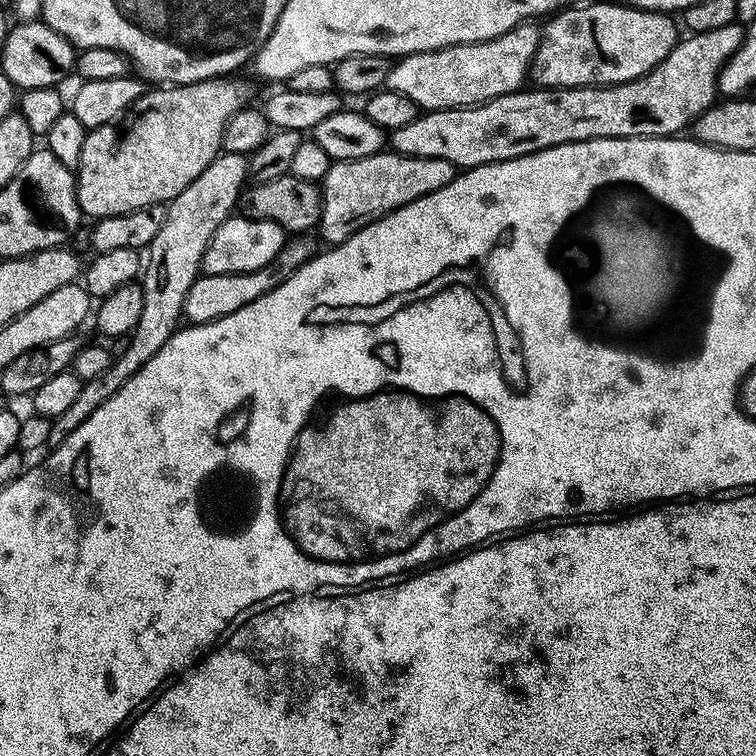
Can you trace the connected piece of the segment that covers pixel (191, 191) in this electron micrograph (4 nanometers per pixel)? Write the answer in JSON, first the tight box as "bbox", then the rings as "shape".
{"bbox":[47,152,249,449],"shape":[[[232,152],[221,153],[167,205],[162,226],[158,234],[154,234],[154,242],[146,249],[146,267],[142,272],[144,290],[142,315],[138,318],[138,326],[134,326],[134,330],[126,340],[128,345],[121,350],[120,356],[118,352],[109,369],[98,375],[98,378],[83,381],[78,398],[75,398],[60,416],[52,420],[50,438],[47,442],[49,449],[62,446],[62,442],[66,442],[66,438],[70,438],[70,434],[74,434],[74,430],[78,430],[78,426],[82,426],[82,422],[86,422],[86,418],[90,418],[90,414],[94,414],[94,410],[102,406],[102,402],[110,402],[110,398],[114,398],[114,394],[118,394],[118,390],[122,390],[122,386],[126,386],[126,382],[130,382],[130,378],[134,378],[134,374],[138,374],[138,370],[142,370],[142,366],[146,366],[146,362],[150,362],[150,358],[154,358],[154,354],[158,354],[158,350],[162,350],[162,346],[166,346],[169,338],[178,331],[178,325],[184,314],[186,294],[190,294],[190,286],[194,286],[196,277],[201,275],[204,255],[218,226],[222,226],[222,222],[237,211],[239,196],[247,183],[248,175],[249,161],[245,155]]]}

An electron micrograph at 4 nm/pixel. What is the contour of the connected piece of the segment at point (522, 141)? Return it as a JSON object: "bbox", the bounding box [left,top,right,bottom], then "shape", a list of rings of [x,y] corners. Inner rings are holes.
{"bbox":[390,22,746,170],"shape":[[[737,22],[730,26],[722,26],[722,30],[706,30],[705,32],[693,32],[687,38],[681,39],[674,46],[674,50],[670,50],[670,54],[658,66],[654,66],[654,70],[650,70],[645,76],[634,78],[630,82],[622,82],[621,84],[610,84],[607,86],[589,86],[587,88],[541,88],[533,87],[533,92],[529,90],[521,90],[519,92],[511,92],[510,94],[502,94],[493,100],[485,100],[483,104],[468,104],[465,108],[434,108],[419,114],[412,122],[402,126],[400,129],[394,129],[390,132],[390,148],[391,151],[402,154],[403,156],[413,156],[414,158],[442,158],[446,162],[455,164],[457,169],[467,170],[477,168],[483,164],[493,164],[494,162],[502,162],[503,160],[513,160],[514,158],[522,158],[528,156],[532,152],[541,152],[547,148],[553,148],[559,144],[573,144],[574,142],[582,142],[583,140],[610,140],[612,137],[626,138],[627,136],[671,136],[675,137],[680,132],[687,129],[696,121],[707,108],[712,107],[714,103],[714,81],[719,77],[720,72],[724,69],[730,57],[738,51],[744,44],[746,35],[745,25]]]}

